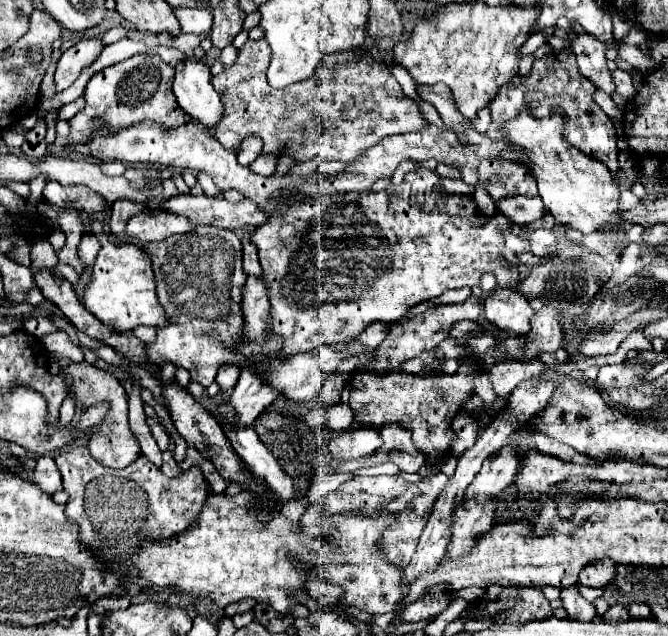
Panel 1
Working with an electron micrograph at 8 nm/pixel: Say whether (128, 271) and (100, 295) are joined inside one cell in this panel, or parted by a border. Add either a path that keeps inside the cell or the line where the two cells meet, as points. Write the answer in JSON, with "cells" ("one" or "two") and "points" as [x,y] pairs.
{"cells":"one","points":[[112,278]]}

